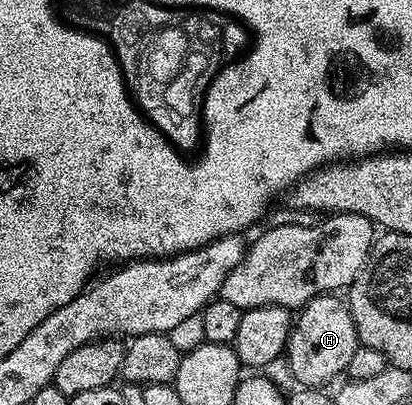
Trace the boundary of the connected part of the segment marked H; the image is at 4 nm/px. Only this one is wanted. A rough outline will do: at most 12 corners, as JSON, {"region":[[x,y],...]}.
{"region":[[332,293],[296,311],[294,383],[321,388],[355,356],[351,312]]}

